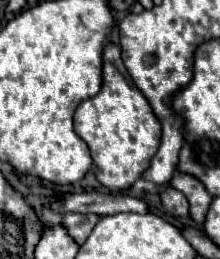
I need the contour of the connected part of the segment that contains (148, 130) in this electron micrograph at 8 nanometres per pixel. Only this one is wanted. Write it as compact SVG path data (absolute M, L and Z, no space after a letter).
M107 43L103 51L101 91L95 97L79 103L75 109L75 133L91 149L93 173L97 181L111 191L129 189L149 167L151 157L159 149L161 123L145 95L135 89L121 59L121 47L115 43Z

